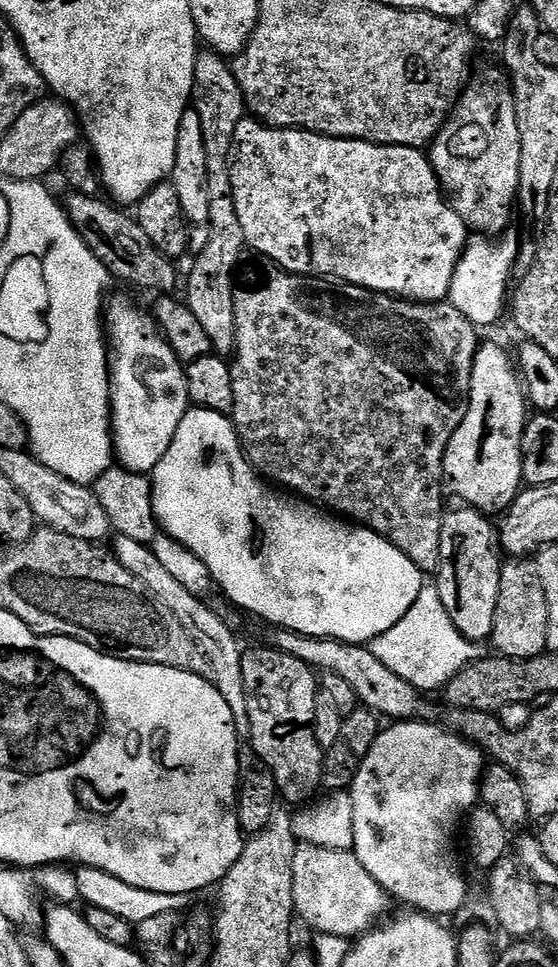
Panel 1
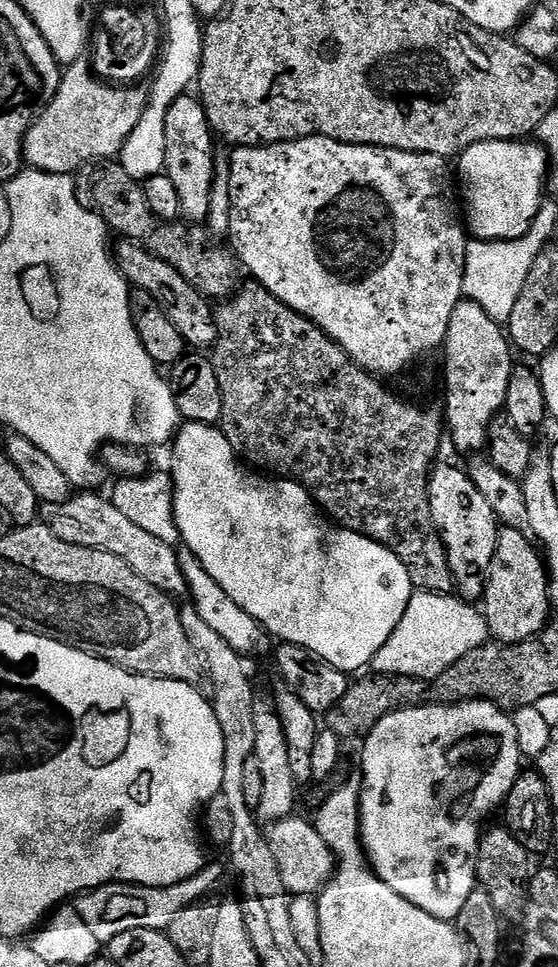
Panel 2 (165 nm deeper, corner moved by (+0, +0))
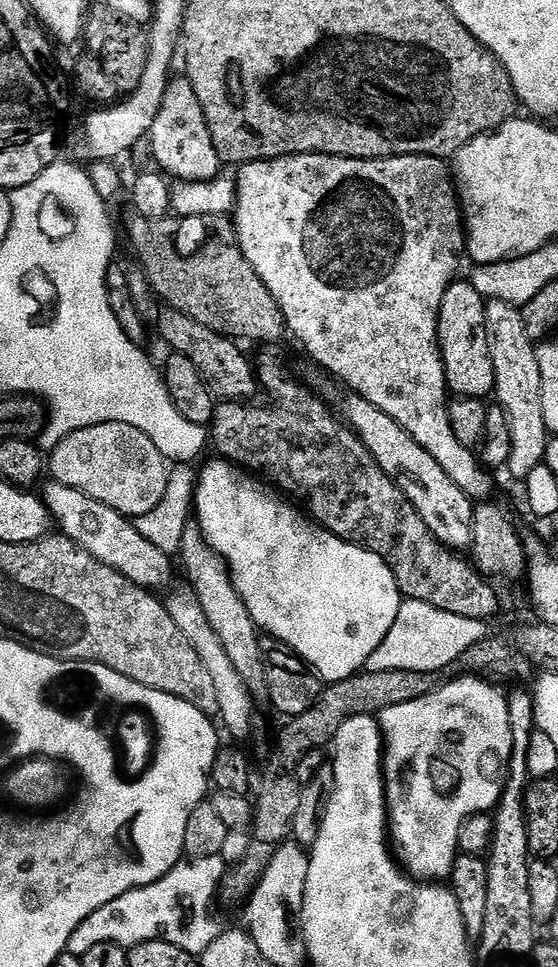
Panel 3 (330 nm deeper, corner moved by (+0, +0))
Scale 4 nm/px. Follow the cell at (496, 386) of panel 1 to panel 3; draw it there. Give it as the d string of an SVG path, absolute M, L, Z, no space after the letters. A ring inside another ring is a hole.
M457 279L446 290L438 318L440 356L444 359L444 377L449 393L461 396L488 398L493 395L494 362L490 358L490 346L486 334L486 298L467 279Z

